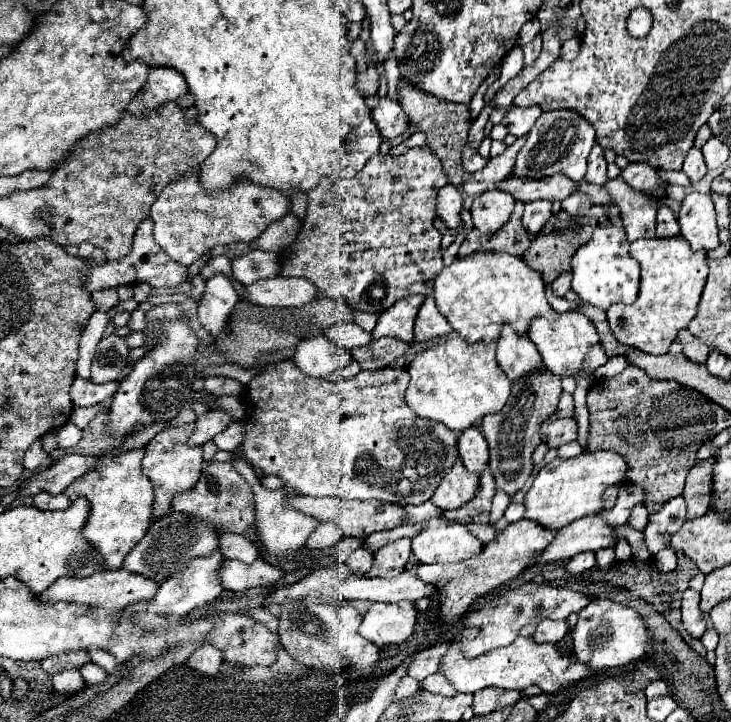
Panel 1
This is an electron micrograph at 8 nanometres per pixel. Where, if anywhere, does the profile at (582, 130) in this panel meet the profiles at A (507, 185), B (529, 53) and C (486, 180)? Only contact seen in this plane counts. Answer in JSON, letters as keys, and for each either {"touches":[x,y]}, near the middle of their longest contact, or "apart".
{"A":{"touches":[544,177]},"B":"apart","C":{"touches":[516,155]}}

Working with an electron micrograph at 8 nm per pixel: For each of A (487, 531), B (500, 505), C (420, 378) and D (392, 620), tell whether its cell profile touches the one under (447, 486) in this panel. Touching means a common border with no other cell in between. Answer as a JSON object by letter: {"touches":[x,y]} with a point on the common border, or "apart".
{"A":"apart","B":"apart","C":"apart","D":"apart"}

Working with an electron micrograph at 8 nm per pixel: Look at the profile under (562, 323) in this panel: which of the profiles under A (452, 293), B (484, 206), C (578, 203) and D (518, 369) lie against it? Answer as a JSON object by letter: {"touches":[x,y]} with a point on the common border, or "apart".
{"A":{"touches":[541,316]},"B":"apart","C":"apart","D":{"touches":[537,350]}}

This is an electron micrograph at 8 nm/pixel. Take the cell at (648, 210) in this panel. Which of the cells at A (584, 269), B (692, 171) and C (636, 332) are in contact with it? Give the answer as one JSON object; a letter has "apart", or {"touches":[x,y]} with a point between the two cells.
{"A":{"touches":[625,235]},"B":"apart","C":{"touches":[642,238]}}

